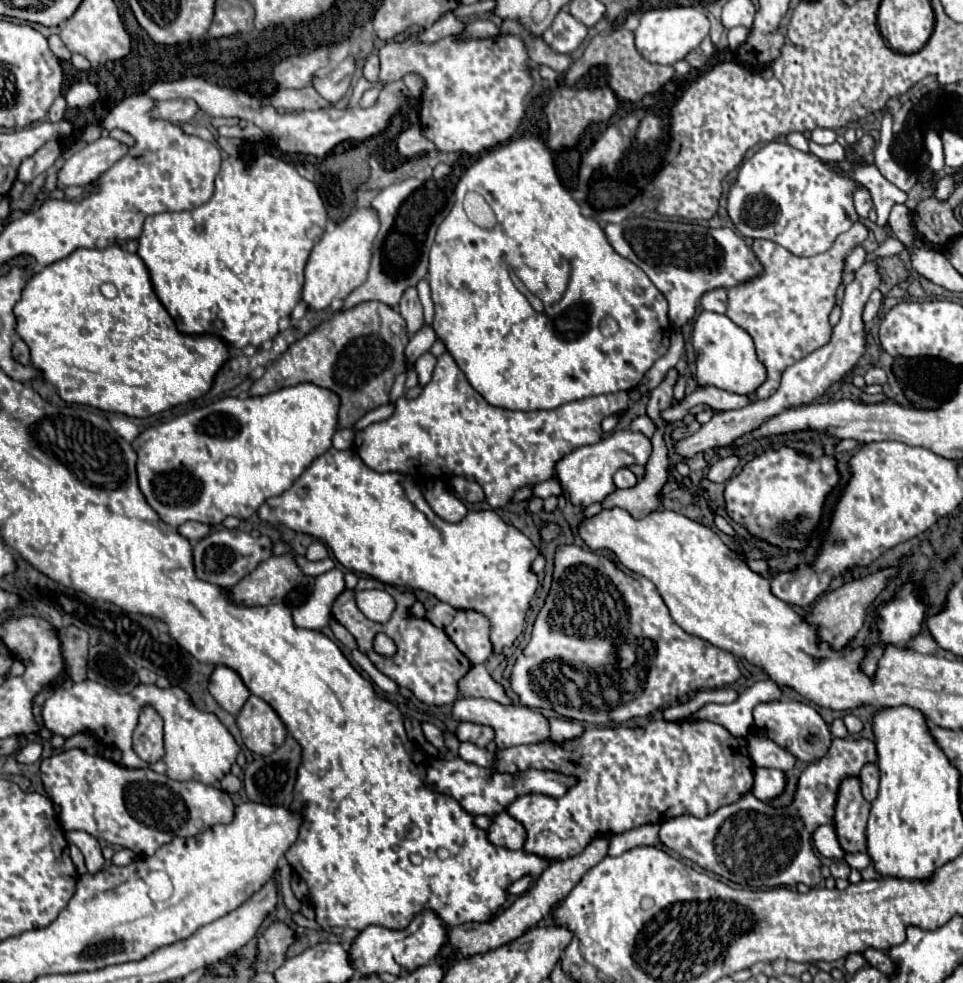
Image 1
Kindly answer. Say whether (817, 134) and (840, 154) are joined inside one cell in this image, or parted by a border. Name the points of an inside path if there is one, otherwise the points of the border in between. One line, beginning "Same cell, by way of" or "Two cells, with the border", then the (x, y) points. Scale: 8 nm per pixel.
Two cells, with the border (809, 140), (812, 140), (814, 141), (814, 143), (823, 146), (832, 145), (832, 143), (835, 143), (839, 140)

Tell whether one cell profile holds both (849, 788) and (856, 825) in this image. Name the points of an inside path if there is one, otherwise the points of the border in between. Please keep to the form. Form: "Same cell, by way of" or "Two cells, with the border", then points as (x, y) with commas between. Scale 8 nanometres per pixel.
Same cell, by way of (864, 808)

